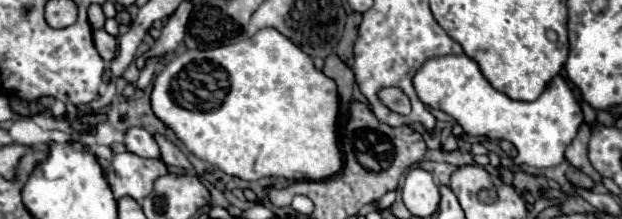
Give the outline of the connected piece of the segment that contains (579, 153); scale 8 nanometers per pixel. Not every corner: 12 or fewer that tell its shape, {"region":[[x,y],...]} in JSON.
{"region":[[579,128],[567,160],[598,183],[602,176],[589,162],[591,128]]}

